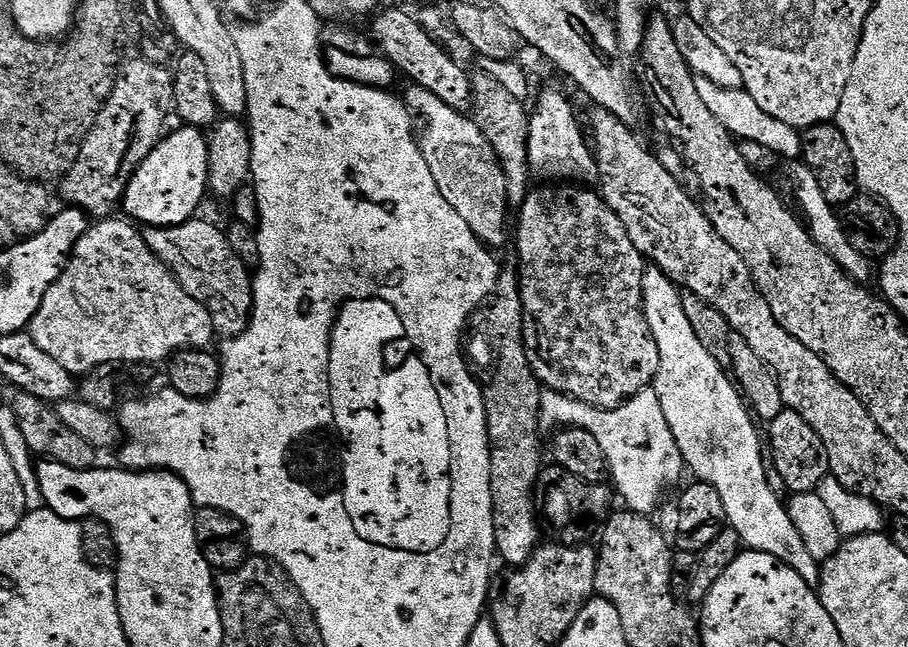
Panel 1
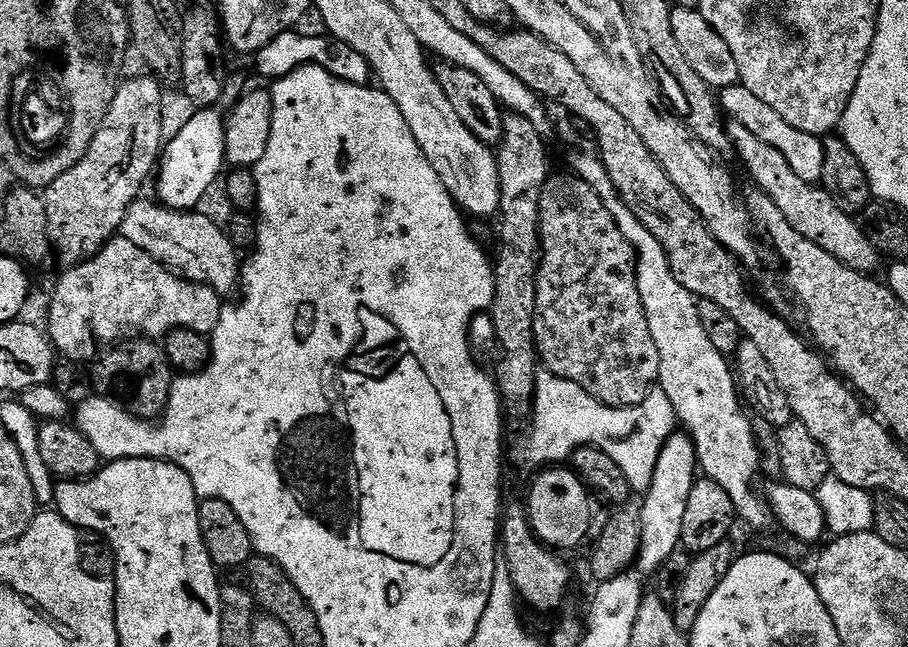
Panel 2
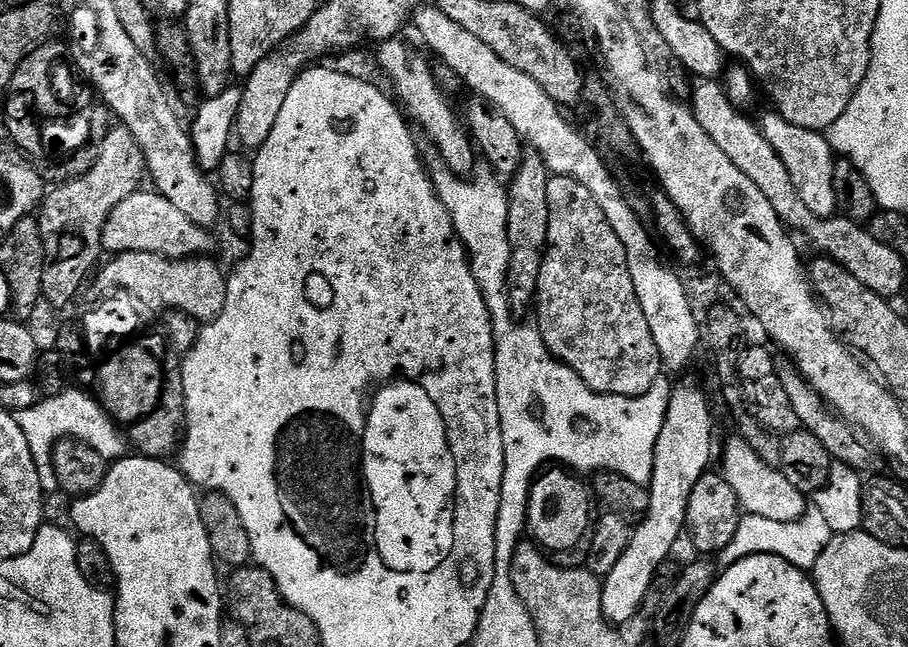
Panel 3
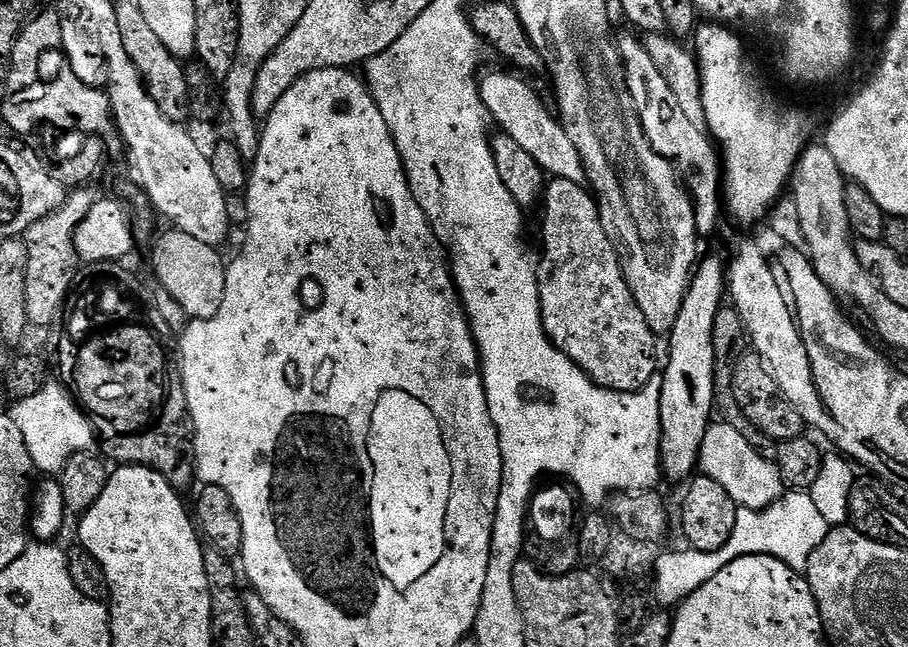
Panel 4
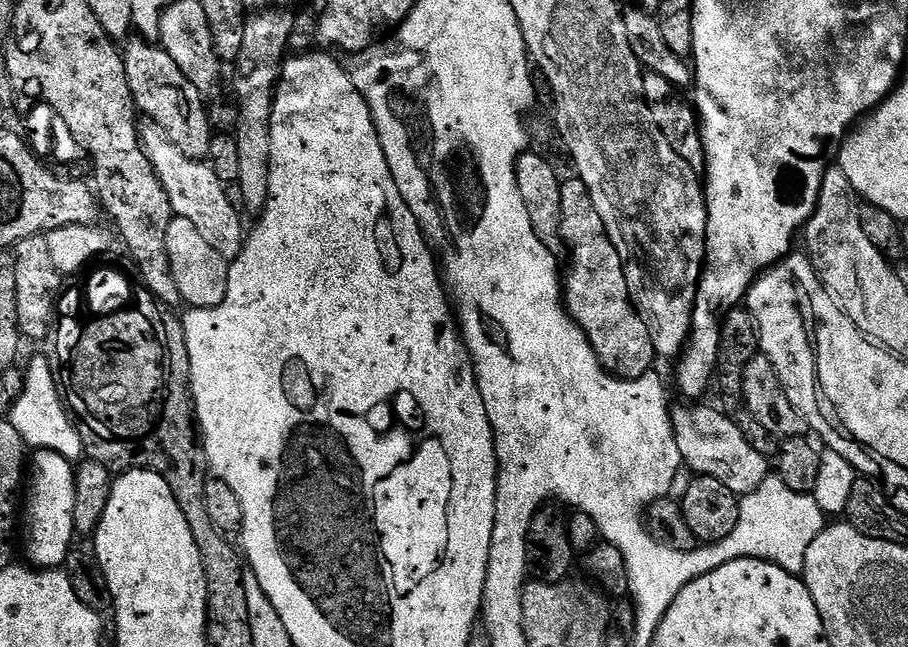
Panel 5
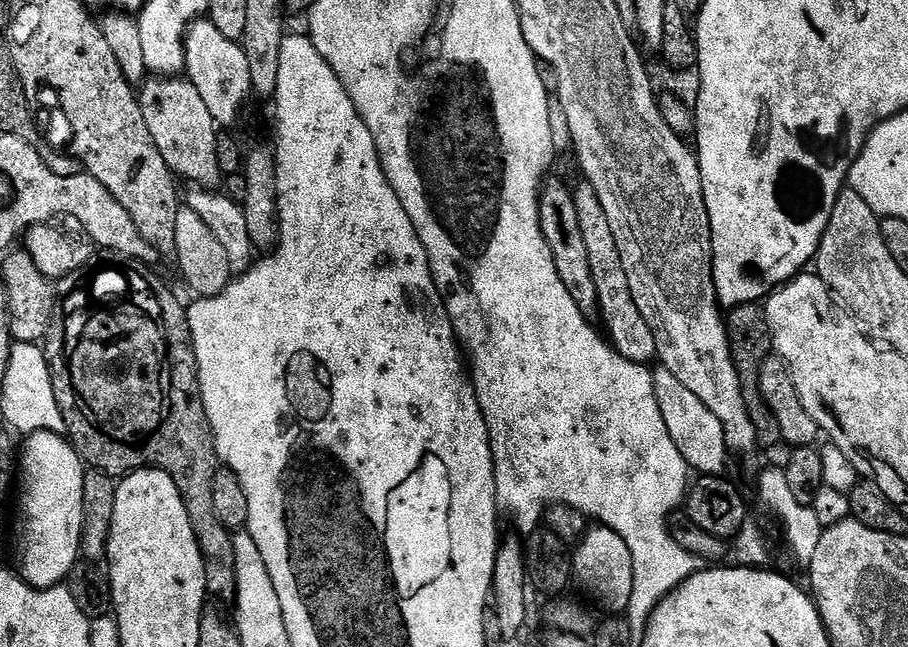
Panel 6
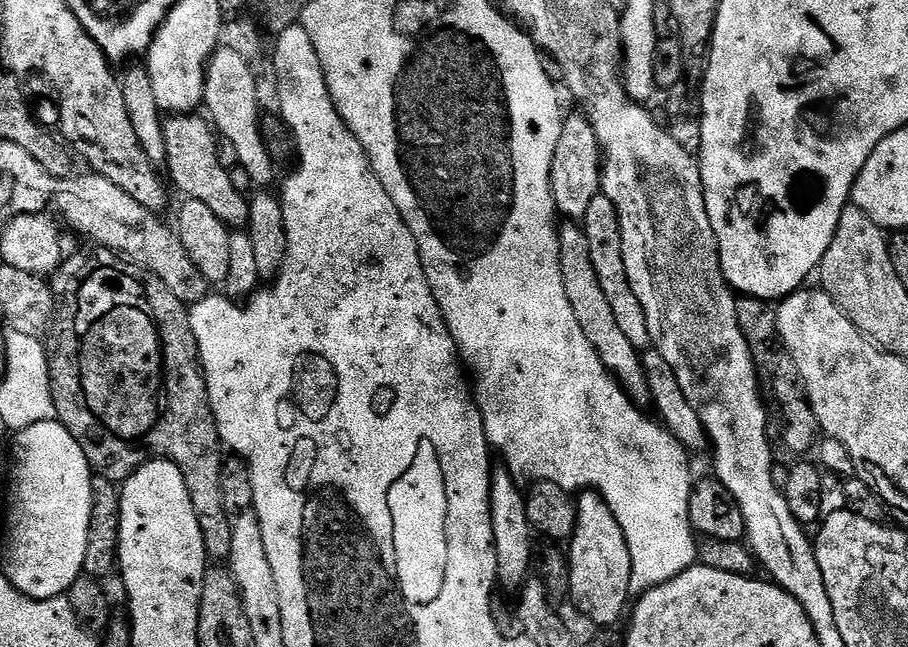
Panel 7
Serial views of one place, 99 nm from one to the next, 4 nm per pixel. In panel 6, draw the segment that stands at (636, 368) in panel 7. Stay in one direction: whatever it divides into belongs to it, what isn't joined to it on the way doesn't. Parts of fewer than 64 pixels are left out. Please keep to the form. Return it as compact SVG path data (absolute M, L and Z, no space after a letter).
M545 179L540 185L540 201L538 202L538 218L540 229L546 238L546 246L550 246L550 254L554 258L554 267L558 270L558 278L562 278L562 286L566 286L566 294L574 298L574 302L589 318L597 315L600 303L594 286L594 278L590 270L590 258L586 254L586 242L582 239L582 230L578 227L578 212L574 210L573 189L567 188L560 180Z

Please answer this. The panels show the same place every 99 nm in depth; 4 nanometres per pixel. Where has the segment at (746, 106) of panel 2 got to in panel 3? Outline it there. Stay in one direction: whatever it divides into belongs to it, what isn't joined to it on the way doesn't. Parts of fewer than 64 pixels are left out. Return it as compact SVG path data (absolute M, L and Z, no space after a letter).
M768 110L761 120L758 120L760 133L774 146L778 158L786 166L790 174L790 182L794 184L794 190L798 192L798 198L806 204L806 210L810 210L815 216L829 217L837 211L836 195L834 194L834 166L838 157L828 145L828 138L824 132L806 130L802 126L794 126L786 122L780 113Z

